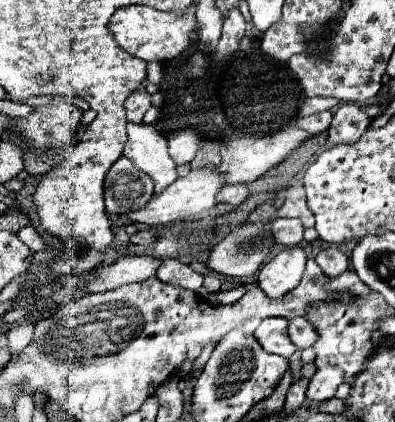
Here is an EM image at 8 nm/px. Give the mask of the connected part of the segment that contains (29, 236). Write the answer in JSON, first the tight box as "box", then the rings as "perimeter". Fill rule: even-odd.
{"box":[18,225,44,251],"perimeter":[[[32,225],[20,229],[20,231],[18,231],[18,237],[20,237],[32,251],[40,251],[40,249],[44,249],[44,241],[42,241],[42,237],[38,235],[38,231],[36,231]]]}

